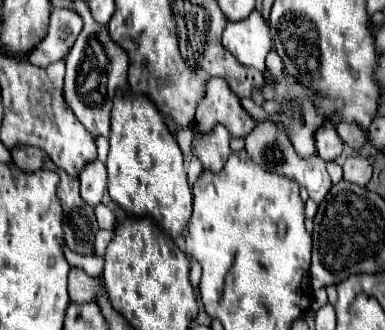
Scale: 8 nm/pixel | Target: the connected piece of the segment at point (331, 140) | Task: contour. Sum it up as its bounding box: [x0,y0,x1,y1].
[315,121,343,161]

